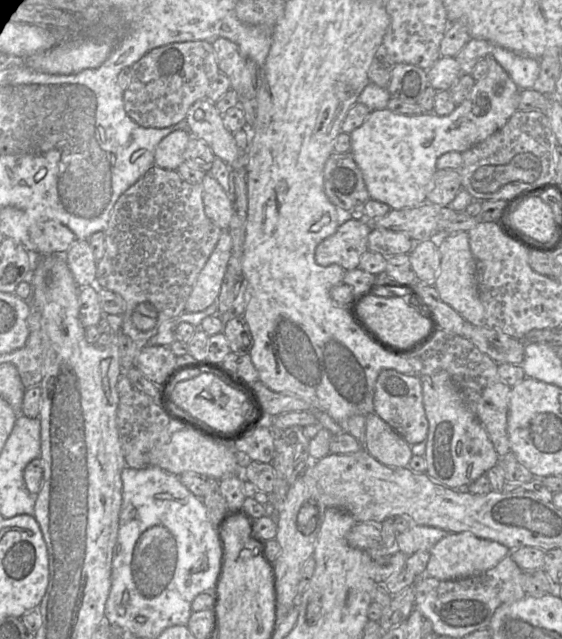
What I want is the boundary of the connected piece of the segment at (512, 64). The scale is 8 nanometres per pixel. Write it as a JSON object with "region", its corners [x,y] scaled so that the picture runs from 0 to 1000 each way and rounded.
{"region":[[[877,72],[872,85],[907,119],[923,139],[948,139],[961,111],[961,94],[923,86],[890,72]]]}

